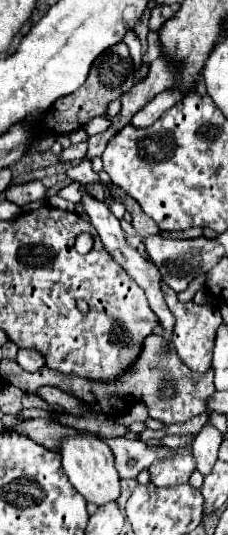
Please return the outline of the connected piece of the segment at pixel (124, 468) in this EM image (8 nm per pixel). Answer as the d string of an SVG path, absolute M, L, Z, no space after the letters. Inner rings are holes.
M128 437L106 439L116 457L116 469L120 479L136 479L140 471L148 469L154 461L164 461L174 455L170 447L150 447L144 441L134 441Z

